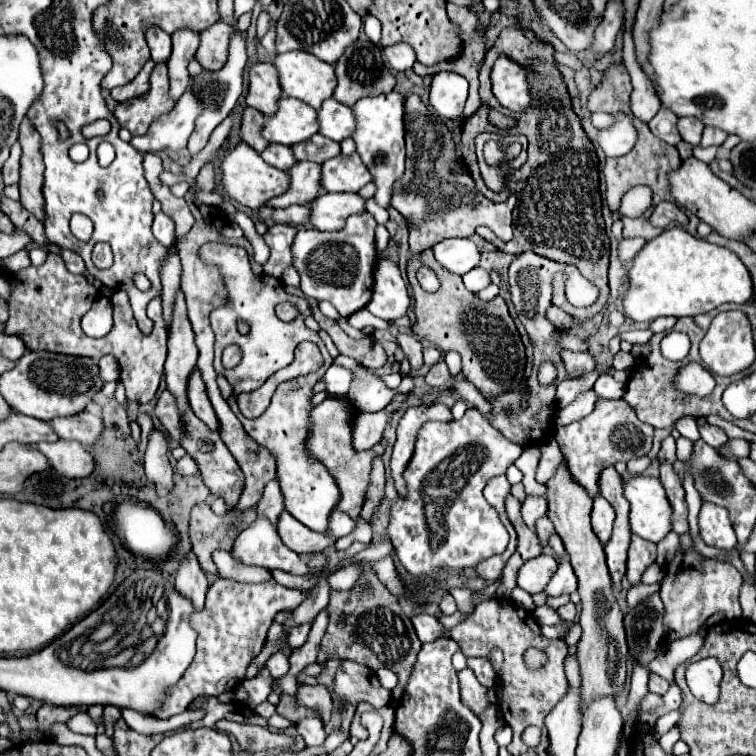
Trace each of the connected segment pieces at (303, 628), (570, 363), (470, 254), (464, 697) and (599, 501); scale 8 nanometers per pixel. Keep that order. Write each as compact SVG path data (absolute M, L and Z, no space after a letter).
M309 623L289 629L289 639L287 639L287 645L289 645L289 649L301 647L301 645L307 641L307 633L309 633L309 629L311 629L311 625L309 625Z
M561 351L561 359L567 367L571 377L581 377L595 369L595 359L589 353L575 353L575 351Z
M445 239L433 247L435 259L451 273L465 275L479 263L477 245L469 239Z
M471 669L459 671L459 683L461 683L461 701L477 715L481 717L485 709L491 705L487 699L487 687L483 687L475 673Z
M599 493L593 497L593 513L591 513L591 523L593 523L593 531L599 537L601 543L607 543L611 537L611 527L613 527L613 519L615 519L615 509L611 507L611 503Z

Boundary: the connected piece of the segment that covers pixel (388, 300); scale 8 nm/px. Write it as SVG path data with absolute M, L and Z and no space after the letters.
M381 259L375 271L375 293L367 309L385 321L393 321L405 315L409 301L399 265L391 259Z

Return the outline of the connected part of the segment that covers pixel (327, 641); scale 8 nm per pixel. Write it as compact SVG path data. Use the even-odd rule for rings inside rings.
M367 571L353 589L349 591L331 589L327 611L329 611L329 627L323 635L321 647L335 659L351 659L355 663L371 667L373 671L377 671L383 665L387 669L393 669L399 677L399 683L391 691L391 699L393 703L399 703L403 689L409 681L409 675L413 671L417 653L421 649L421 641L417 639L411 619L405 607L399 603L399 599L387 591L387 587L377 579L375 571ZM363 583L371 585L371 593L367 597L359 595L359 587Z

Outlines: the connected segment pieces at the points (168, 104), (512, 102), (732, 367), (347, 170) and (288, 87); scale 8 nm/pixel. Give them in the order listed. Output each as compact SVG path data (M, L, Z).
M155 65L151 73L151 89L143 99L131 99L131 103L119 103L115 117L121 127L129 129L131 135L147 135L151 123L169 113L175 101L167 99L167 67Z
M499 55L491 71L493 93L501 107L513 115L527 113L531 109L531 93L527 83L527 69L507 55Z
M741 311L719 313L701 341L701 359L703 365L717 375L735 375L747 369L755 361L755 343L753 343L749 319L743 317Z
M357 153L349 157L333 157L321 165L321 187L325 191L347 191L357 193L363 185L371 181L367 167Z
M287 51L273 59L279 73L281 91L287 97L295 97L313 109L319 109L323 99L333 95L335 71L333 65L315 59L305 51Z

